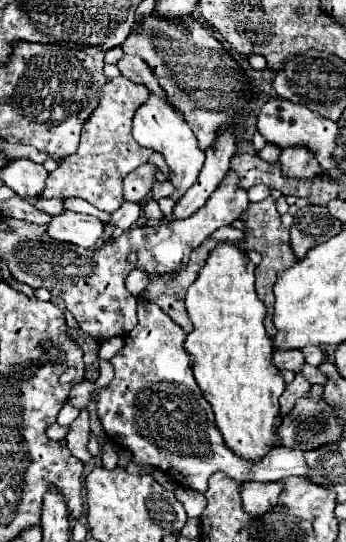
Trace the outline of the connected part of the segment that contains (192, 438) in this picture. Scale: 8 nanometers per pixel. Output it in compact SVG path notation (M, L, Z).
M141 303L137 307L139 323L137 327L127 335L125 347L111 359L115 367L113 381L99 389L99 401L97 401L97 413L101 419L101 425L105 433L123 449L129 449L133 453L135 463L153 465L173 477L173 481L181 487L195 489L199 493L207 491L207 481L213 473L223 471L229 477L233 477L239 483L245 481L281 481L291 475L303 475L307 473L307 463L303 457L303 451L299 449L287 449L287 447L273 447L261 461L247 461L239 457L237 453L231 453L227 445L223 445L223 435L219 433L219 427L215 425L215 413L207 399L203 399L203 393L199 385L193 379L191 371L191 357L183 349L183 341L187 333L167 315L159 309L155 303Z

